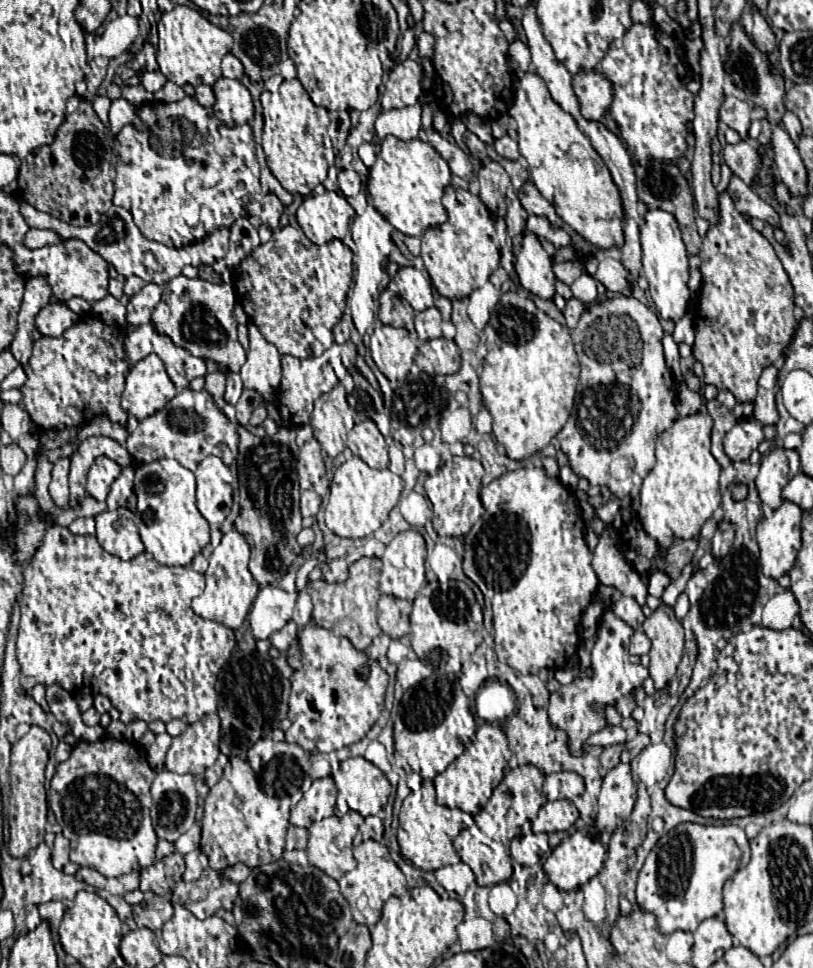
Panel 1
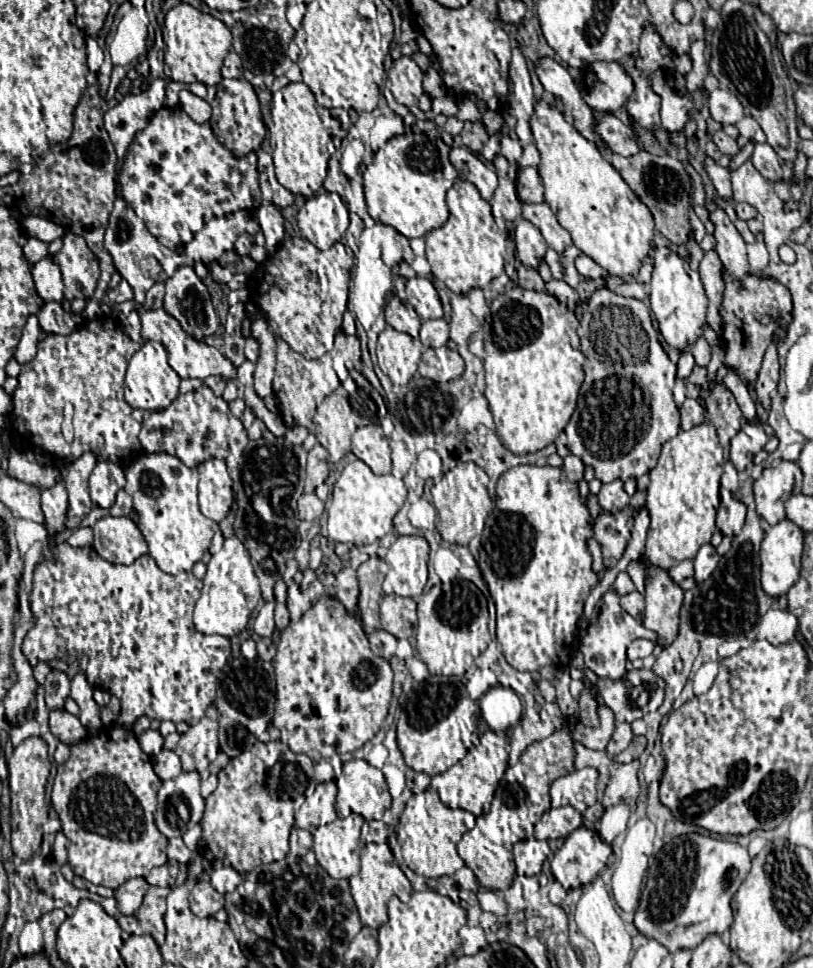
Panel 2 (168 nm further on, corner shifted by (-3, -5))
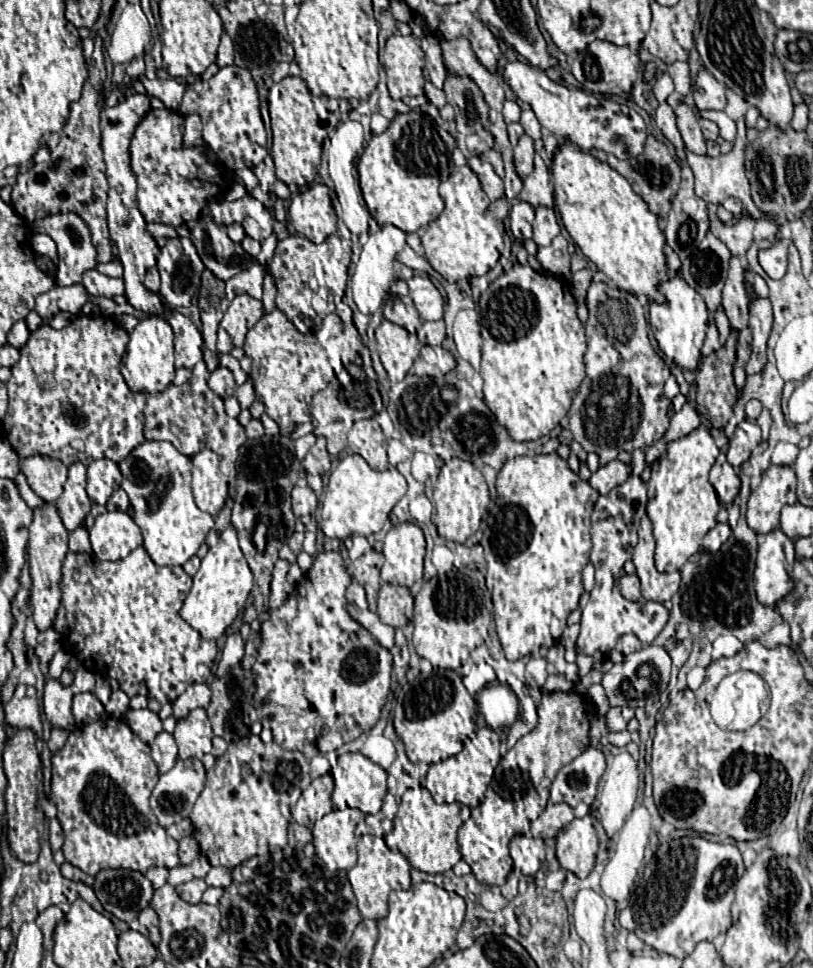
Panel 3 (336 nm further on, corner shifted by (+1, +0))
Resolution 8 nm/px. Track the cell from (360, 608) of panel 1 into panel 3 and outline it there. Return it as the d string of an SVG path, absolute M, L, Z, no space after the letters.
M371 549L369 553L351 561L351 565L349 565L349 573L359 573L359 583L365 583L363 587L367 591L367 603L369 603L371 611L377 609L381 565L383 565L383 553L375 551L375 549Z

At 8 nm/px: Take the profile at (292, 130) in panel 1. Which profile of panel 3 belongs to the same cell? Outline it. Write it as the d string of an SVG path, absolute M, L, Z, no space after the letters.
M285 77L269 89L268 103L273 138L270 155L277 177L287 185L311 185L321 163L323 141L340 122L338 100L313 96L301 77Z

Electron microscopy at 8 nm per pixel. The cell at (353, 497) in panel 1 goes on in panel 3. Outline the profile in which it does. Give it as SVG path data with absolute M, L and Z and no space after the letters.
M347 455L329 477L325 499L321 505L321 531L331 539L341 541L353 535L373 535L381 531L381 527L389 519L391 509L405 493L407 481L397 469L375 471L361 455Z

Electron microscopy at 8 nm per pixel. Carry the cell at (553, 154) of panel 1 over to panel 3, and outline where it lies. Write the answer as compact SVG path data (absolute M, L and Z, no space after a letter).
M569 141L559 145L551 163L555 181L555 207L565 229L583 255L603 271L617 289L635 297L645 295L653 303L665 303L659 285L667 275L665 233L659 231L657 215L637 197L625 177L589 153L577 151Z

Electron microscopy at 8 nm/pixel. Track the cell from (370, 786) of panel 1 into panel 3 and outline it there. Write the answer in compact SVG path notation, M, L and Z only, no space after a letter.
M335 751L326 755L330 765L330 773L334 779L332 802L339 810L347 807L361 809L363 813L377 813L383 805L383 797L387 793L387 771L375 765L361 753L345 753L339 755Z

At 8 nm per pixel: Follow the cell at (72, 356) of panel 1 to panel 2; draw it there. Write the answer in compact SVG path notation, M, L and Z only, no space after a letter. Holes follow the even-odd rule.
M113 318L85 322L81 328L77 328L77 330L75 330L75 332L71 332L69 336L47 334L47 336L39 342L39 346L37 346L37 356L35 356L31 362L23 364L23 366L21 366L21 372L19 372L19 376L17 376L19 386L17 386L17 390L13 392L13 412L11 412L11 416L9 416L9 418L11 418L11 434L13 434L13 438L15 438L19 444L25 444L25 446L29 446L29 448L31 448L31 444L33 444L33 446L35 446L35 448L39 448L39 450L45 450L45 454L57 456L57 460L65 460L65 462L73 462L73 460L77 460L83 452L93 450L93 452L97 452L99 460L111 460L111 462L129 464L129 462L131 462L131 458L135 458L135 456L141 452L141 444L139 444L138 436L142 428L145 411L131 408L131 406L123 400L123 390L125 390L125 370L127 370L127 364L129 364L131 356L133 356L139 348L141 348L141 344L133 342L133 340L131 340L131 338L129 338L123 330L121 330L119 322L115 322ZM67 404L71 404L71 406L73 406L73 410L75 410L75 414L73 414L73 438L71 438L69 442L65 440L65 436L63 436L63 432L61 432L61 424L63 424L63 410L65 410L65 406L67 406Z

